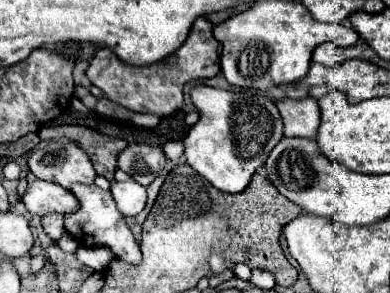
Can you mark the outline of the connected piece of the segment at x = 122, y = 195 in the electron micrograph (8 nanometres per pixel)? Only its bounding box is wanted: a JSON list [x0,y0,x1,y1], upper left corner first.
[111,179,147,217]

